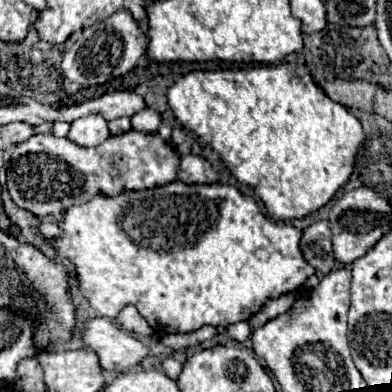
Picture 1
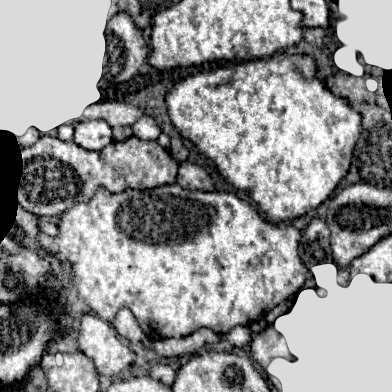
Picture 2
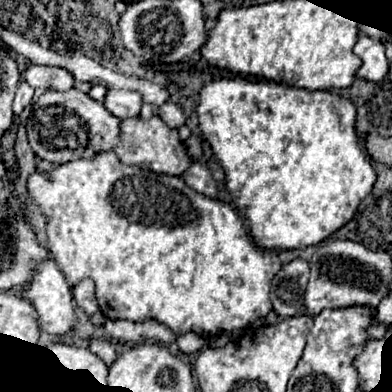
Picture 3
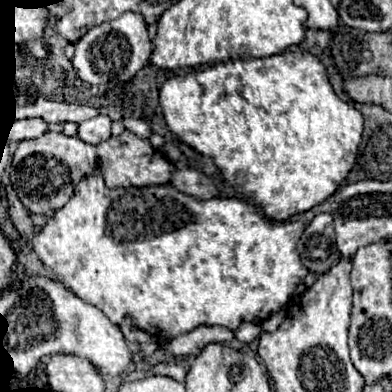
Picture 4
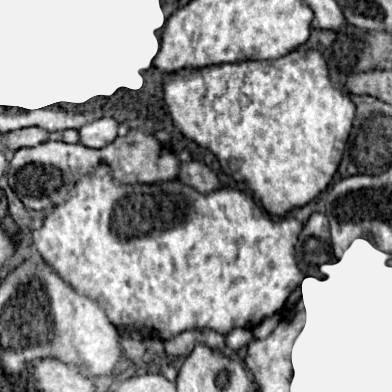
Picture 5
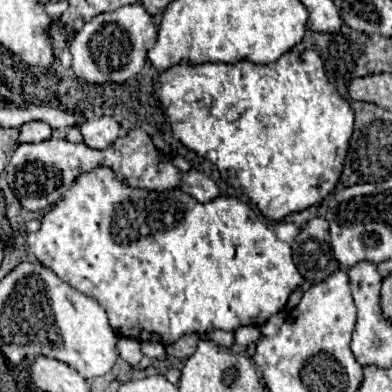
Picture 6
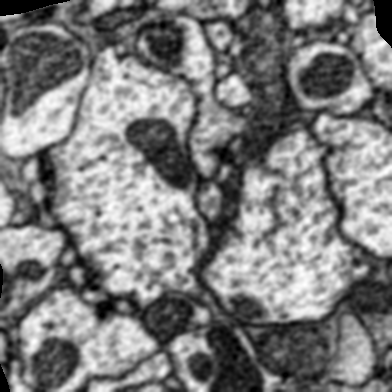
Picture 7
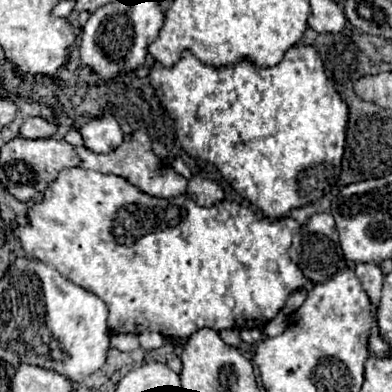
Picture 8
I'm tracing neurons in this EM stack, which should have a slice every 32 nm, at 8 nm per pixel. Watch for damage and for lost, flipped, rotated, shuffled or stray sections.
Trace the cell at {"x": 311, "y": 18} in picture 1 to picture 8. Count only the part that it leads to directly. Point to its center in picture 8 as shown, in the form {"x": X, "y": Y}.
{"x": 325, "y": 17}

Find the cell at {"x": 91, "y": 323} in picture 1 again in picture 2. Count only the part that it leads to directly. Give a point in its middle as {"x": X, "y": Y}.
{"x": 112, "y": 357}

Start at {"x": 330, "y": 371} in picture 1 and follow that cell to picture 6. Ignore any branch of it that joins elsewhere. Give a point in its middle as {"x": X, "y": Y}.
{"x": 309, "y": 365}

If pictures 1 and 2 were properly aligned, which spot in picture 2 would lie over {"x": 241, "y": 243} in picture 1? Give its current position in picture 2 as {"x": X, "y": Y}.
{"x": 243, "y": 246}

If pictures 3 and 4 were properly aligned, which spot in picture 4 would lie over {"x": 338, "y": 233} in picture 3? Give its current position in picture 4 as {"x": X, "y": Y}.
{"x": 348, "y": 178}

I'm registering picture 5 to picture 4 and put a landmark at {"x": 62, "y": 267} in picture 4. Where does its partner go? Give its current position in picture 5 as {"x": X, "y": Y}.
{"x": 62, "y": 260}

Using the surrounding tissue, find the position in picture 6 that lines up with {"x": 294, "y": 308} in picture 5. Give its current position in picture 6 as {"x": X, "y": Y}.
{"x": 296, "y": 308}

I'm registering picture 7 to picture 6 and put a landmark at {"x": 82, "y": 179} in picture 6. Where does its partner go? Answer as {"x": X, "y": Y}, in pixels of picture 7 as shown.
{"x": 179, "y": 86}

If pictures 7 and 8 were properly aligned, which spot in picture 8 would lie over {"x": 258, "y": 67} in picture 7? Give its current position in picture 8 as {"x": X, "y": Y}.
{"x": 81, "y": 105}

